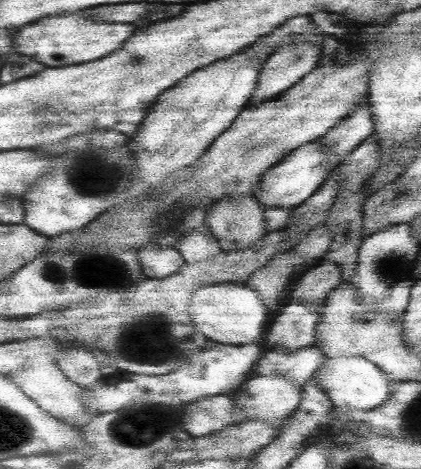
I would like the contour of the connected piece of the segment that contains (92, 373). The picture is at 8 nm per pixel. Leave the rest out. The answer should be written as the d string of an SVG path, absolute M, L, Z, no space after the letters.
M77 347L60 350L58 364L64 375L81 387L100 381L100 362L92 351Z

